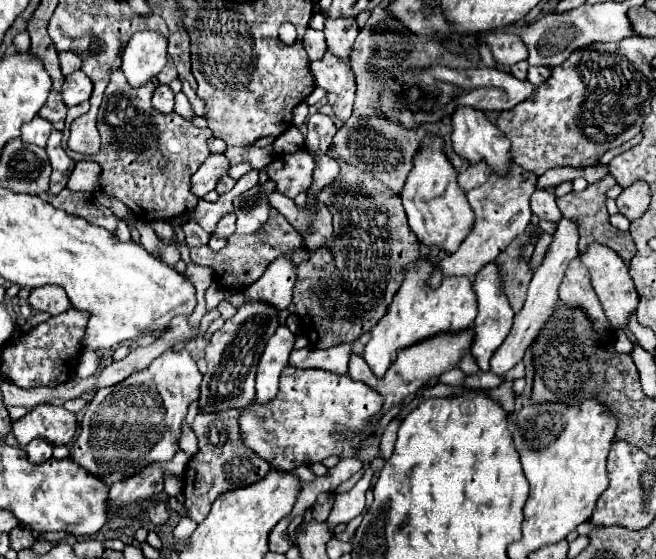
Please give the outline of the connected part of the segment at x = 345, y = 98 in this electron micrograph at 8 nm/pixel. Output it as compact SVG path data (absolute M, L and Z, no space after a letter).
M326 52L326 56L310 66L310 72L314 76L314 82L318 88L324 88L326 92L336 94L336 102L332 104L334 116L342 122L346 122L352 114L354 104L354 72L350 68L348 60L336 58L332 52Z

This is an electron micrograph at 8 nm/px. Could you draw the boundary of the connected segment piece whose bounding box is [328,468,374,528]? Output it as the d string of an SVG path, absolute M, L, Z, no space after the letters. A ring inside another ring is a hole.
M368 468L362 476L362 480L346 494L336 494L336 502L334 508L328 516L328 524L330 528L334 528L338 522L350 522L352 518L356 518L358 514L362 514L364 510L364 494L370 488L374 478L374 468Z

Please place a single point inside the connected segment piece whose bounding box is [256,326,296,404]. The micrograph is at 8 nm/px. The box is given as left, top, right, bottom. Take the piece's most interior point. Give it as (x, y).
(276, 353)

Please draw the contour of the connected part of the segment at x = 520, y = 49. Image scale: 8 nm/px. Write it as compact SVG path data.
M492 32L492 34L484 36L484 42L490 46L498 64L512 66L512 64L522 62L522 60L528 58L528 50L524 48L524 42L516 34Z

